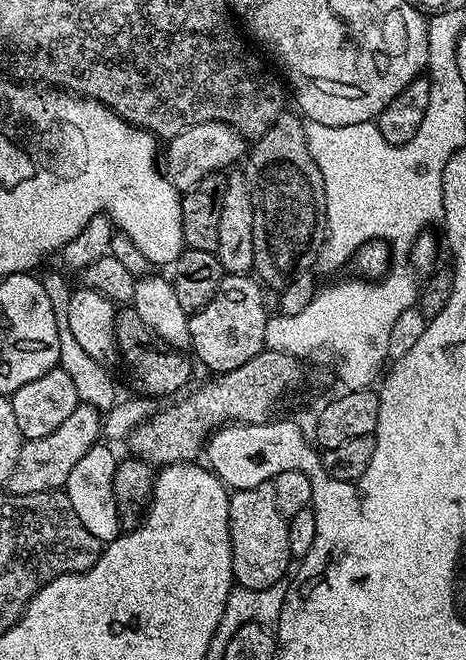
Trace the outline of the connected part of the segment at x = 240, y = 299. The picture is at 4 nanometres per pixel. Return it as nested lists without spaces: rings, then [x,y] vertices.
[[[225,274],[214,298],[210,298],[206,307],[189,315],[191,355],[197,361],[200,359],[209,368],[209,373],[238,370],[238,366],[265,351],[266,322],[270,312],[264,309],[264,295],[265,289],[251,275]]]

